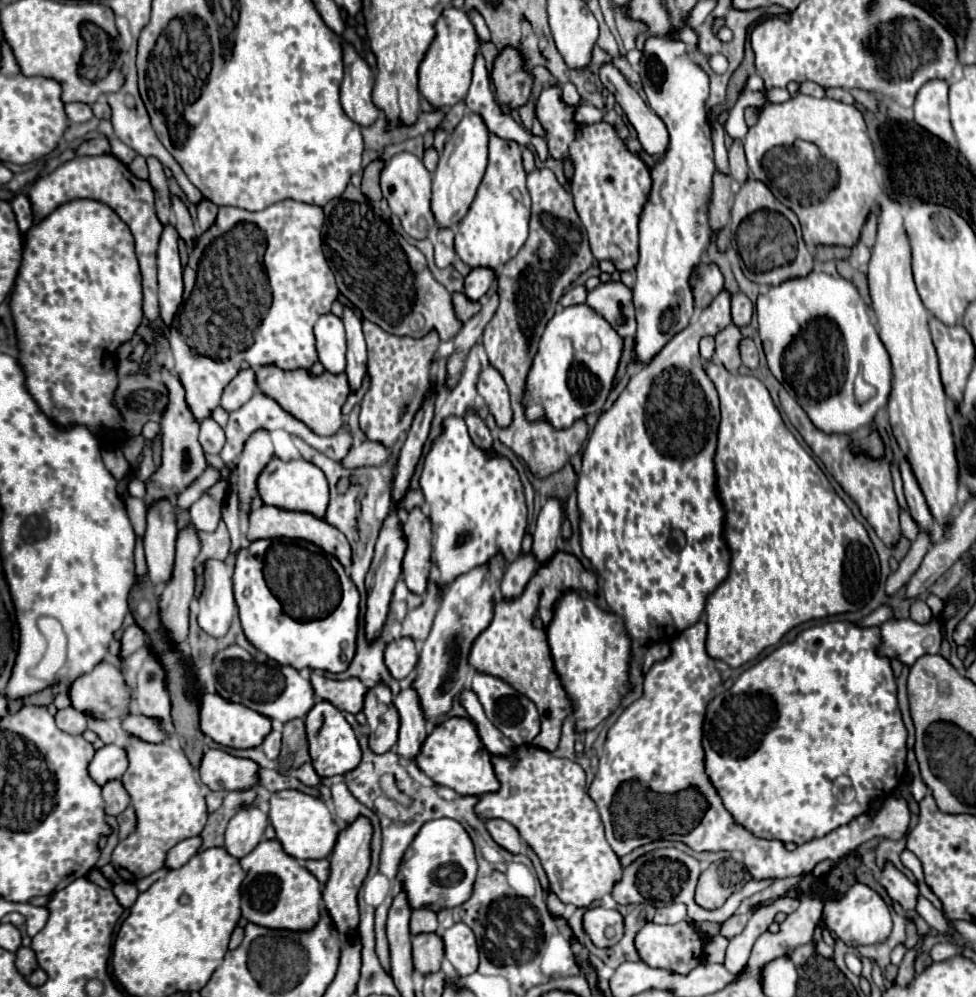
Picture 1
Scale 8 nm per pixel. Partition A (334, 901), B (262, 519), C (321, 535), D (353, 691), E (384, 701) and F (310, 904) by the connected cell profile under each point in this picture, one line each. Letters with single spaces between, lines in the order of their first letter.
A
B C
D
E
F

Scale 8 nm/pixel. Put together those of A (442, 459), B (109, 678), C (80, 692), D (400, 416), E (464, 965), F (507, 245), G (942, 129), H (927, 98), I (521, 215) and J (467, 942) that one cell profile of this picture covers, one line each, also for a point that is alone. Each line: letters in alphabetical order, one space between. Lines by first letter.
A
B C
D
E J
F I
G H

